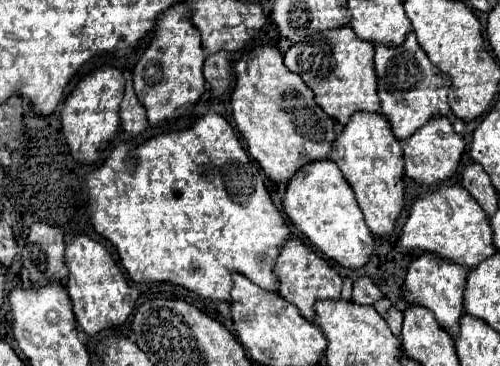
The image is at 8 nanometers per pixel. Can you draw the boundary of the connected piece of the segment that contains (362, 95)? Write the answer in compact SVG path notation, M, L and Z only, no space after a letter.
M345 26L339 30L325 30L311 36L307 42L293 44L285 54L285 66L299 74L303 82L313 90L315 102L341 126L359 112L379 112L381 102L377 96L377 76L375 76L375 50L371 42L363 42L355 32Z

